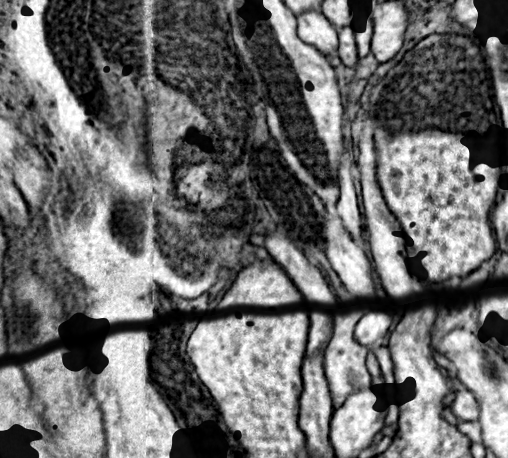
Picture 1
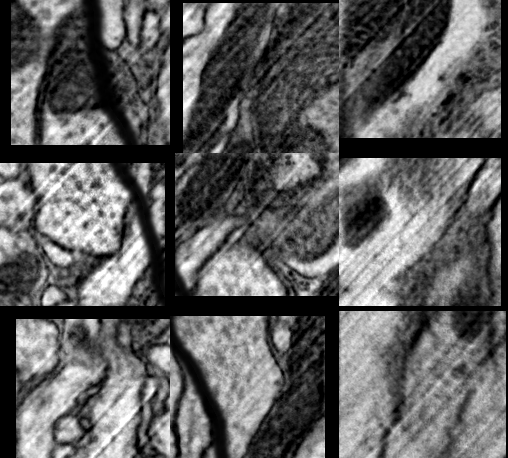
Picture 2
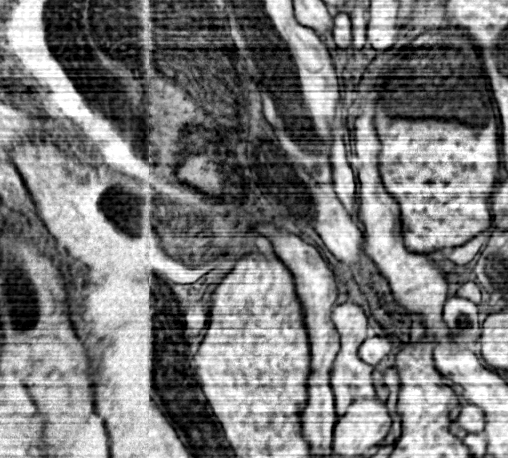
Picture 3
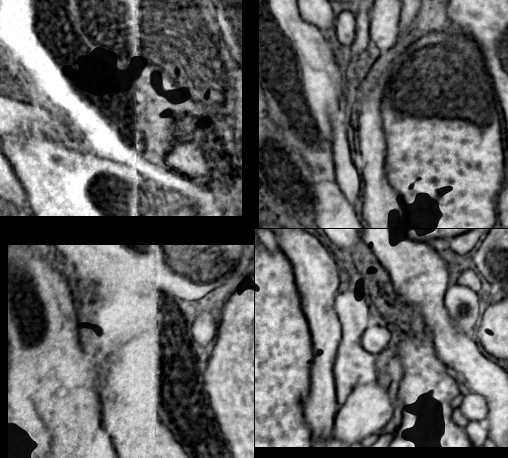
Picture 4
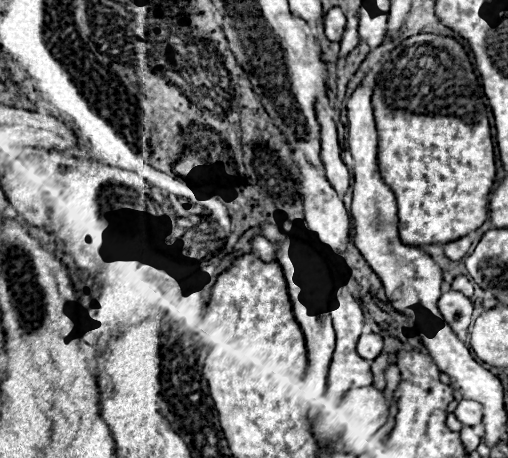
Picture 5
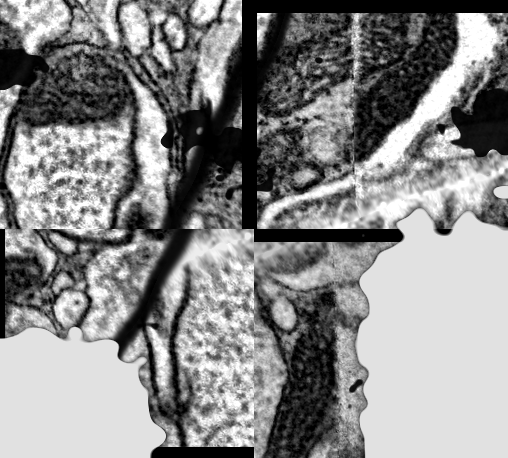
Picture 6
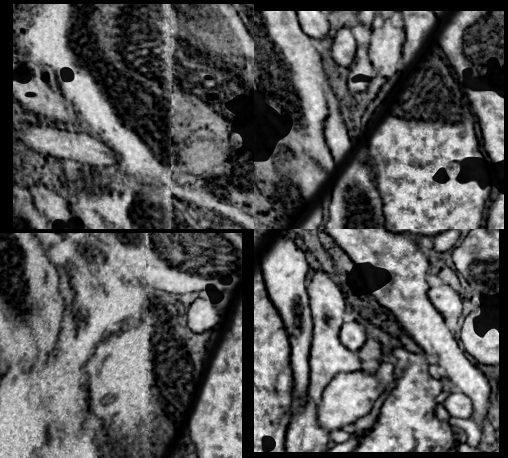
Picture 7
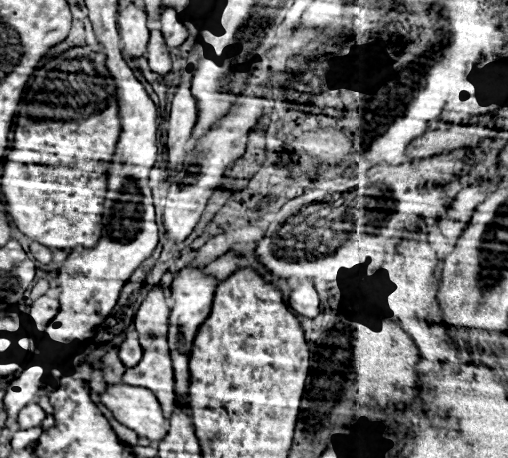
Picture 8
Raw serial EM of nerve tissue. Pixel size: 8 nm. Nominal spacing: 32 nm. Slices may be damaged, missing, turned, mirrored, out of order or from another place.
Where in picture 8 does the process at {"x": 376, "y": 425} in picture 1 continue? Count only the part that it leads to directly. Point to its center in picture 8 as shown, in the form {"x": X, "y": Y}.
{"x": 134, "y": 406}

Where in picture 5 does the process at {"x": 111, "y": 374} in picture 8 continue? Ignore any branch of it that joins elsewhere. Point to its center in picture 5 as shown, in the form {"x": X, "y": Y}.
{"x": 384, "y": 361}

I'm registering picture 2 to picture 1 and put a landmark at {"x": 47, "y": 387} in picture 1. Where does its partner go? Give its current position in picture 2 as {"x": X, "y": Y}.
{"x": 443, "y": 412}

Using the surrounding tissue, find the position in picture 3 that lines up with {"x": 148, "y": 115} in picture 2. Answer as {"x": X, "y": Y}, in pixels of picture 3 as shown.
{"x": 348, "y": 117}

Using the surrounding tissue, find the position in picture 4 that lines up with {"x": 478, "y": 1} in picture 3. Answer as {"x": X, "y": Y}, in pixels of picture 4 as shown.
{"x": 482, "y": 0}

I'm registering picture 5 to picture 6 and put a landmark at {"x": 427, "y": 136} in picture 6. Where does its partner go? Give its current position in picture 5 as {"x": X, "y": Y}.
{"x": 73, "y": 127}

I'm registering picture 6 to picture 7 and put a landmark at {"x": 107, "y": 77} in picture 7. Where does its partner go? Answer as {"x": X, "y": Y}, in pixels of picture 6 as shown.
{"x": 416, "y": 73}

